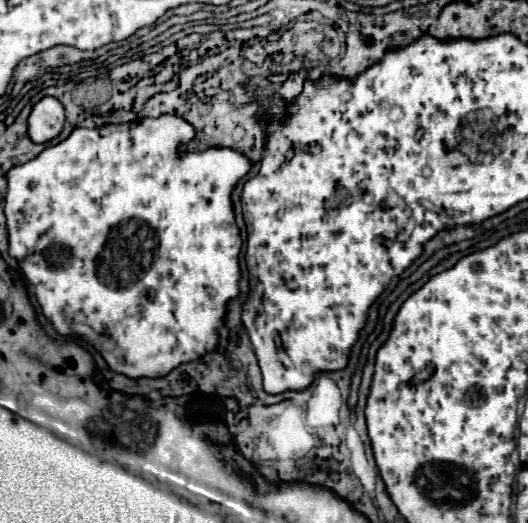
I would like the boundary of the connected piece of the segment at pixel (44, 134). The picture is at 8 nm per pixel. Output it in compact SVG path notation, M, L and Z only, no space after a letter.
M54 97L38 101L28 119L28 135L34 143L46 143L58 137L64 129L64 107Z

